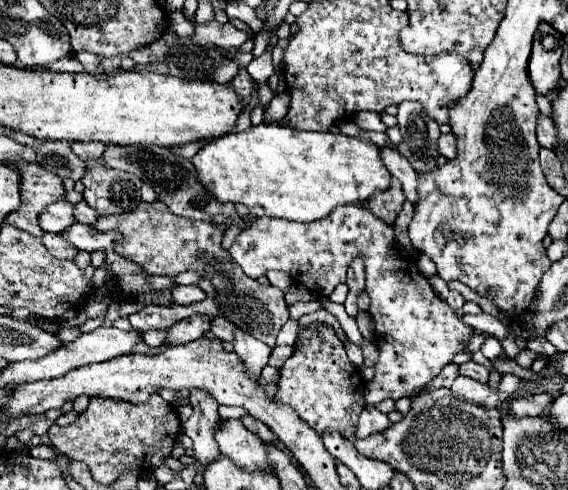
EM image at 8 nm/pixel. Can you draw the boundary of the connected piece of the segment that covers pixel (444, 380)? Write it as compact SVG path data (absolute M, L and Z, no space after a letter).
M448 364L448 366L440 372L440 376L434 378L434 382L432 382L426 390L436 390L436 388L442 388L442 386L450 388L456 376L458 376L458 364Z

